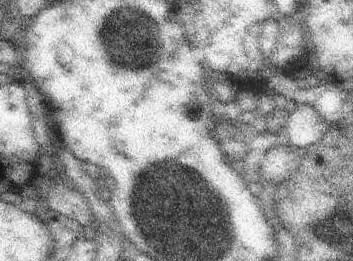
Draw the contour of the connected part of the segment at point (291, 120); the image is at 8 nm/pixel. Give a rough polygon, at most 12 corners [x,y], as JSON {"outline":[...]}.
{"outline":[[291,105],[281,139],[303,151],[329,123],[311,105]]}

